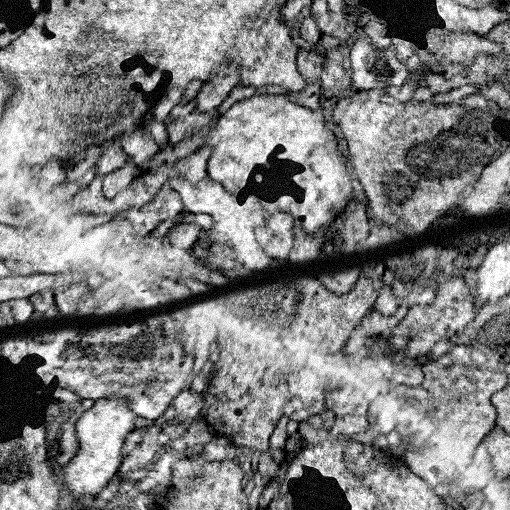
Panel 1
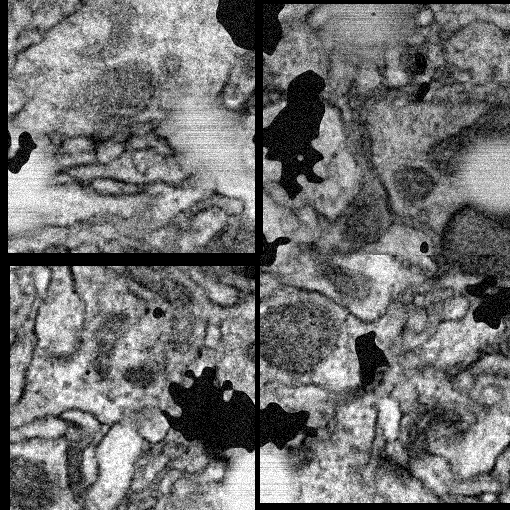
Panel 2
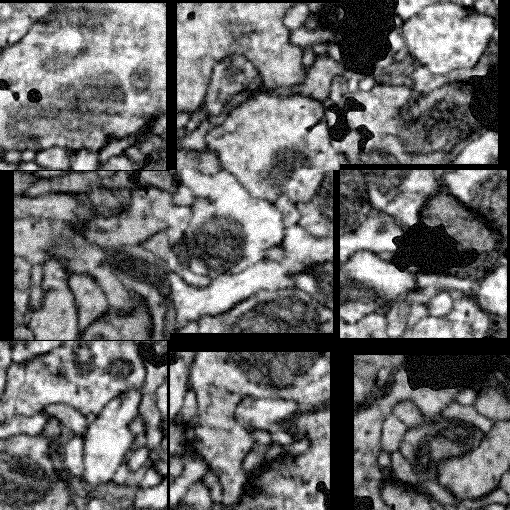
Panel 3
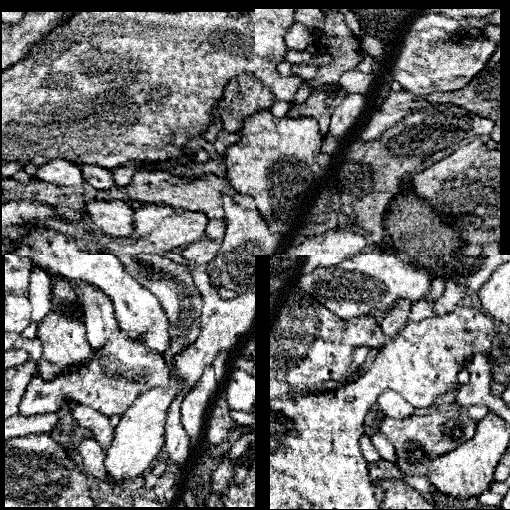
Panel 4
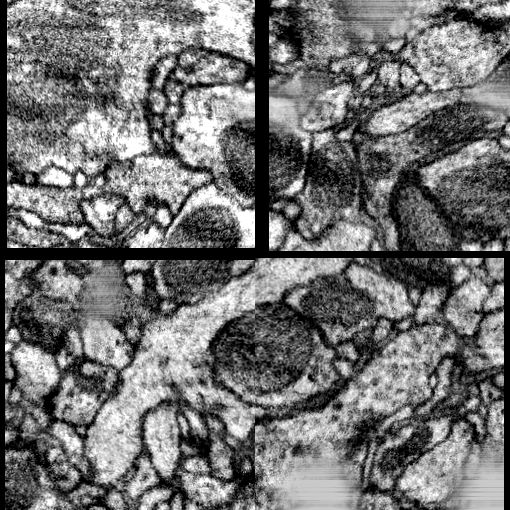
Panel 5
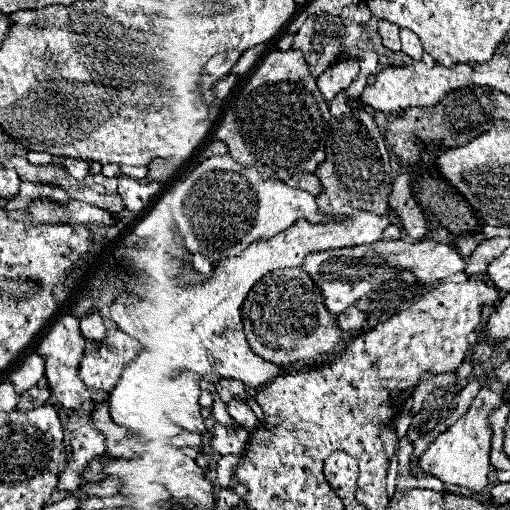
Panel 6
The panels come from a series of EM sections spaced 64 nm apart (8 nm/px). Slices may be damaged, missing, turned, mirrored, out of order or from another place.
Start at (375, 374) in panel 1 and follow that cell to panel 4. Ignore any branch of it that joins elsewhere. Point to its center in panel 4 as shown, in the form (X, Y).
(393, 405)

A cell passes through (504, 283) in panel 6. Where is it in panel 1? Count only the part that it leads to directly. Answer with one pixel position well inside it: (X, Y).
(501, 271)

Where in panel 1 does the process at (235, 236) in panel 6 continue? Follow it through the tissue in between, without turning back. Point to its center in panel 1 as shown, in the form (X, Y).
(233, 241)

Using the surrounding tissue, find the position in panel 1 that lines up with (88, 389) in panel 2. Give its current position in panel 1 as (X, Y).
(67, 367)

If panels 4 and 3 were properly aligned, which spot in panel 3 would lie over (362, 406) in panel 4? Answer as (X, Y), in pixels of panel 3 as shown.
(380, 422)

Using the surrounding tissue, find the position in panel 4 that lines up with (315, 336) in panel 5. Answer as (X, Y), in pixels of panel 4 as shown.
(322, 316)

